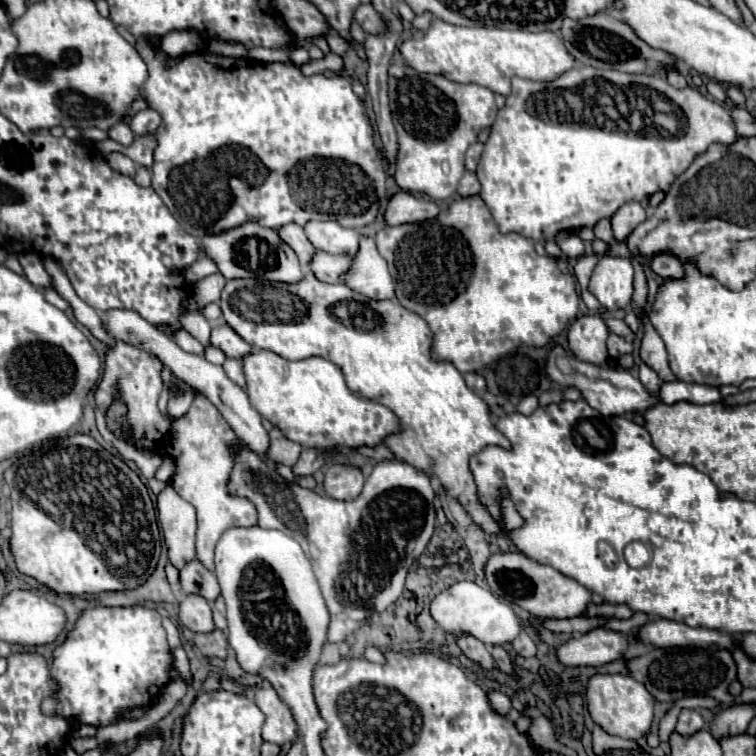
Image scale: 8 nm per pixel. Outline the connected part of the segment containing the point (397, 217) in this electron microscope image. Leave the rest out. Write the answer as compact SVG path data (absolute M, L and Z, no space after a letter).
M396 192L388 200L384 220L390 226L398 226L398 224L406 224L406 222L420 222L420 220L436 218L438 210L440 208L436 202L418 200L408 192Z

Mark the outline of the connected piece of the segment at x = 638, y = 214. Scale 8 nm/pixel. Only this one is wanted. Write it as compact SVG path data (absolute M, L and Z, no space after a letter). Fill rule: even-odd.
M636 200L618 208L618 212L612 216L612 230L616 240L622 242L642 220L646 220L646 208Z

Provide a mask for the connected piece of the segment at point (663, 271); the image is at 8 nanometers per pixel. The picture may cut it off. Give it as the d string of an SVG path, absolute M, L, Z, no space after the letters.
M662 250L656 256L652 256L650 266L662 278L680 278L682 276L682 264L670 250Z

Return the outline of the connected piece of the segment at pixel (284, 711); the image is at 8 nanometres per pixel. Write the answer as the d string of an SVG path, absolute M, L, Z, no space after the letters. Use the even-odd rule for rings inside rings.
M270 686L256 688L254 702L266 716L266 722L262 728L262 738L266 742L274 742L280 746L292 742L296 736L296 722L294 722L290 708L286 708L286 704L282 704L282 698L274 692L274 688L270 688Z

